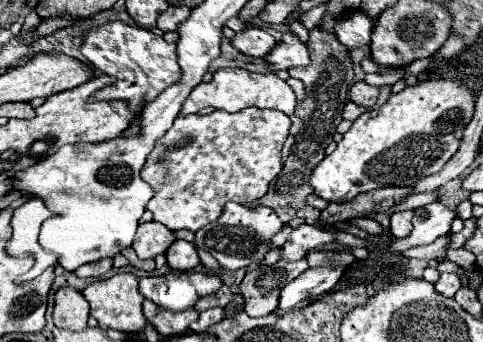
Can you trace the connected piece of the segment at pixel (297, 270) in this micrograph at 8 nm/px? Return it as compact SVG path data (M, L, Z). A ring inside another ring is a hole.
M307 260L277 262L249 270L241 282L241 296L245 298L245 312L249 316L267 316L277 308L281 288L307 270Z

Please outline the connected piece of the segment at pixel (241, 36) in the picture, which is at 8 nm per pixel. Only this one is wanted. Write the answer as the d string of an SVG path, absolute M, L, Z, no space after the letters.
M245 28L243 32L235 34L235 38L231 40L231 44L239 52L243 52L247 56L263 58L263 56L267 56L273 50L273 46L277 44L277 40L269 32L265 32L263 28Z

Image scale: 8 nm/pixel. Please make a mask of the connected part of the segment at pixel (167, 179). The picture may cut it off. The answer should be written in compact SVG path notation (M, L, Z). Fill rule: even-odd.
M245 108L243 112L223 112L215 110L211 114L191 114L191 116L177 116L173 122L173 128L161 136L153 148L153 152L147 156L143 164L143 180L155 190L155 196L147 202L147 210L153 212L153 220L165 224L171 230L193 230L197 232L201 226L215 222L225 202L241 202L251 204L259 200L271 180L281 172L281 148L289 136L291 120L277 110L261 110L261 108Z

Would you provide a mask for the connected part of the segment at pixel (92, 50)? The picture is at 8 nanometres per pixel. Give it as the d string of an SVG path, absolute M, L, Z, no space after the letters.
M109 22L99 26L85 34L81 52L95 68L115 78L115 84L95 92L91 100L125 100L131 104L131 110L137 110L139 106L155 100L167 86L181 78L175 44L167 44L163 36L157 36L151 30L139 26L127 26L123 22Z

